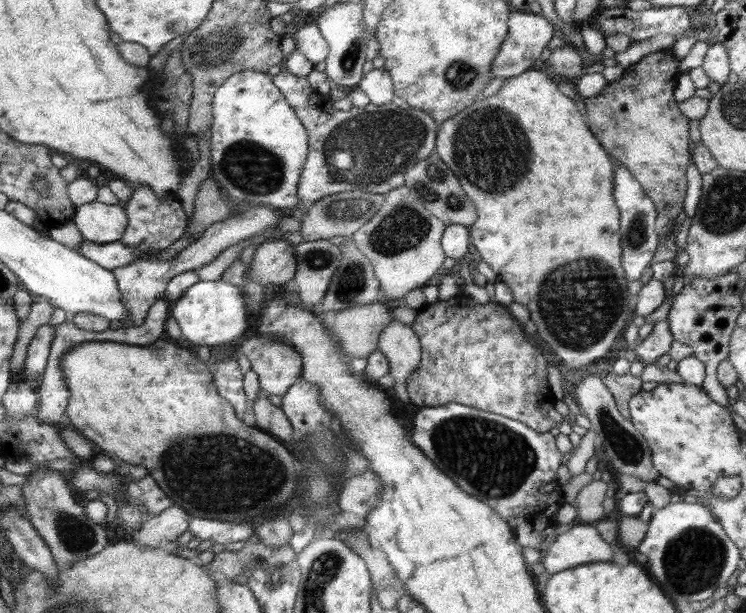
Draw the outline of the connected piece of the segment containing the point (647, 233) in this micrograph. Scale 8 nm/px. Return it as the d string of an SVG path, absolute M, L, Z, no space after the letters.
M613 159L614 169L614 200L619 208L619 230L622 244L621 265L625 270L626 281L640 279L645 268L651 266L653 256L658 248L659 238L656 232L656 218L658 212L654 202L645 195L642 186L636 177L630 173L630 169L625 167L620 161Z

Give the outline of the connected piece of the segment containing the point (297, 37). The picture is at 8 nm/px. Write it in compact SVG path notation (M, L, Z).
M314 22L298 29L292 37L296 43L296 51L306 56L314 65L326 61L329 54L328 41Z

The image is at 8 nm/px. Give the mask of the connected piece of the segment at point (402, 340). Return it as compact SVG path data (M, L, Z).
M394 319L380 334L378 350L390 364L390 376L394 378L392 392L400 400L408 400L408 380L418 370L422 360L422 347L414 330Z

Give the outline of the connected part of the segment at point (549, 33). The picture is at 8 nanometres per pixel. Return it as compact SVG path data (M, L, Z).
M512 8L508 19L508 33L490 66L492 78L512 78L512 76L519 76L519 74L527 72L541 57L542 51L556 34L558 34L557 28L542 14Z

